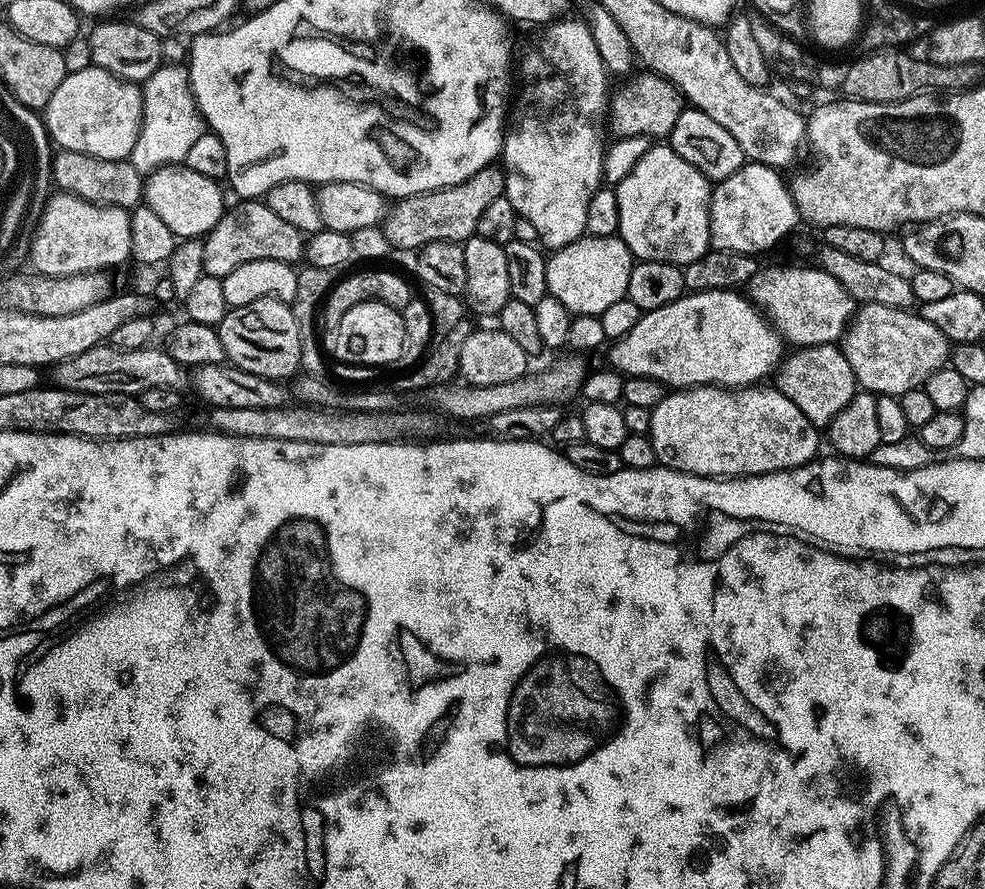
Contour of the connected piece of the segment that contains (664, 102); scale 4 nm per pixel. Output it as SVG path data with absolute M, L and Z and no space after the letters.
M647 70L641 72L641 76L633 75L625 79L621 83L625 84L613 96L611 93L607 101L606 113L608 112L608 124L612 127L611 135L619 139L635 136L671 137L678 118L686 111L686 100L680 89L664 76L657 76Z

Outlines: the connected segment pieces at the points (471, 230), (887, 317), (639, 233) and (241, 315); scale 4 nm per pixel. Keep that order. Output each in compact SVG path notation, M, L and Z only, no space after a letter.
M489 166L478 170L466 182L458 182L449 188L439 188L433 192L420 192L417 196L406 196L395 201L387 209L382 220L384 237L389 245L396 248L419 250L424 245L439 240L463 242L476 235L478 218L482 218L486 206L494 198L505 195L505 169Z
M861 303L847 323L842 337L842 351L850 370L854 370L857 385L863 391L881 396L900 397L906 390L923 386L931 372L945 367L949 363L950 341L934 326L926 322L919 314L913 314L908 308L892 308L890 305Z
M660 142L657 146L649 147L646 154L642 154L638 166L622 178L622 182L615 185L618 198L618 218L620 219L619 237L626 242L637 261L657 260L670 262L681 266L688 265L698 258L702 258L710 250L710 214L708 203L712 201L713 185L686 158L682 158L667 143Z
M259 300L250 302L246 306L229 308L218 326L225 357L236 367L246 370L250 374L264 376L267 380L277 382L287 381L301 371L300 367L300 334L298 322L291 307L283 300Z

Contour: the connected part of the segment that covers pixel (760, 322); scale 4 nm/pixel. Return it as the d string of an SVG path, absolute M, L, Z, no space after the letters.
M734 290L690 292L669 306L645 312L630 334L611 345L611 367L629 376L648 376L661 380L672 390L695 388L698 384L752 386L777 367L782 358L782 340L750 300Z

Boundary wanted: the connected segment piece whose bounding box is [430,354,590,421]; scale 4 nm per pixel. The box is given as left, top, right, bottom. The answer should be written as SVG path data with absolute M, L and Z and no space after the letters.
M568 355L572 356L564 356L561 360L554 361L549 368L544 368L541 372L532 370L523 376L514 378L514 382L502 382L498 386L478 386L467 382L452 382L447 386L433 387L430 392L433 404L431 407L445 417L457 416L460 420L485 419L484 421L487 421L499 412L506 410L561 406L560 404L566 403L567 400L572 400L575 396L581 395L584 381L590 370L585 355Z

